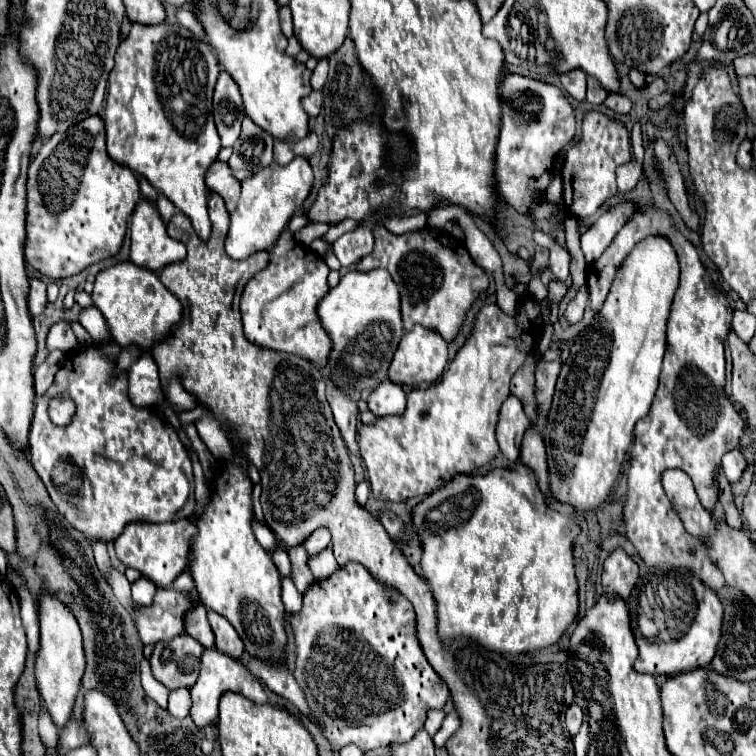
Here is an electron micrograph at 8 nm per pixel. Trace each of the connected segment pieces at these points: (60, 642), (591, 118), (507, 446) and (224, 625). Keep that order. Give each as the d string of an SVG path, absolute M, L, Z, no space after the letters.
M43 592L37 600L37 608L39 608L39 634L41 634L41 646L39 646L39 654L35 660L37 690L53 722L61 728L67 724L73 712L75 696L81 684L81 676L85 672L81 630L71 608L65 602L61 602L55 594Z
M587 112L583 120L583 136L579 144L567 148L563 164L563 202L571 216L585 218L595 214L605 200L617 194L615 168L631 160L629 132L617 120L609 120L601 112Z
M511 396L503 402L499 426L497 426L497 440L499 448L509 460L519 460L521 440L529 428L529 420L525 416L515 416L515 408L511 408Z
M207 610L207 616L209 616L211 628L215 632L217 650L221 650L221 652L239 660L239 656L245 650L243 650L243 642L239 642L239 636L235 634L235 630L231 630L231 624L225 618L221 618L221 614L215 614L213 610Z

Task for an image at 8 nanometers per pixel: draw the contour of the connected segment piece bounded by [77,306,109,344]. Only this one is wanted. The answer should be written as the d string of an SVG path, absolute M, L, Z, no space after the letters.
M93 306L91 308L81 308L77 320L93 336L93 340L97 340L99 344L109 342L109 334L107 334L105 322L103 322L103 316L99 314L99 310L95 310Z

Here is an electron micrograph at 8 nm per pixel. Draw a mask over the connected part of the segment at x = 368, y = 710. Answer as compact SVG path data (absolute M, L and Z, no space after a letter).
M347 562L329 578L313 582L303 594L303 610L289 614L289 624L297 644L295 680L305 690L307 704L319 720L319 730L337 752L345 744L357 744L367 752L395 742L409 742L415 730L423 728L427 712L431 708L441 710L449 698L447 686L443 686L443 680L423 658L415 638L415 612L411 604L397 592L387 598L385 588L357 562Z

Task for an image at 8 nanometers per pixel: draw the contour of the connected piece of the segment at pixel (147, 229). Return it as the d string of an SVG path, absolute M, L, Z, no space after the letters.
M141 200L131 218L131 262L151 272L161 272L165 266L181 262L185 246L173 240L153 202Z

